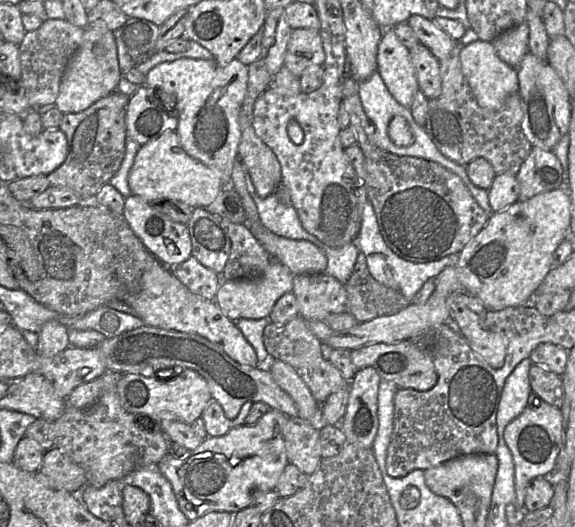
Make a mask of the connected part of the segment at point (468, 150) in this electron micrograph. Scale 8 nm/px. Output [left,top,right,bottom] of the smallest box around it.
[424,41,533,175]

